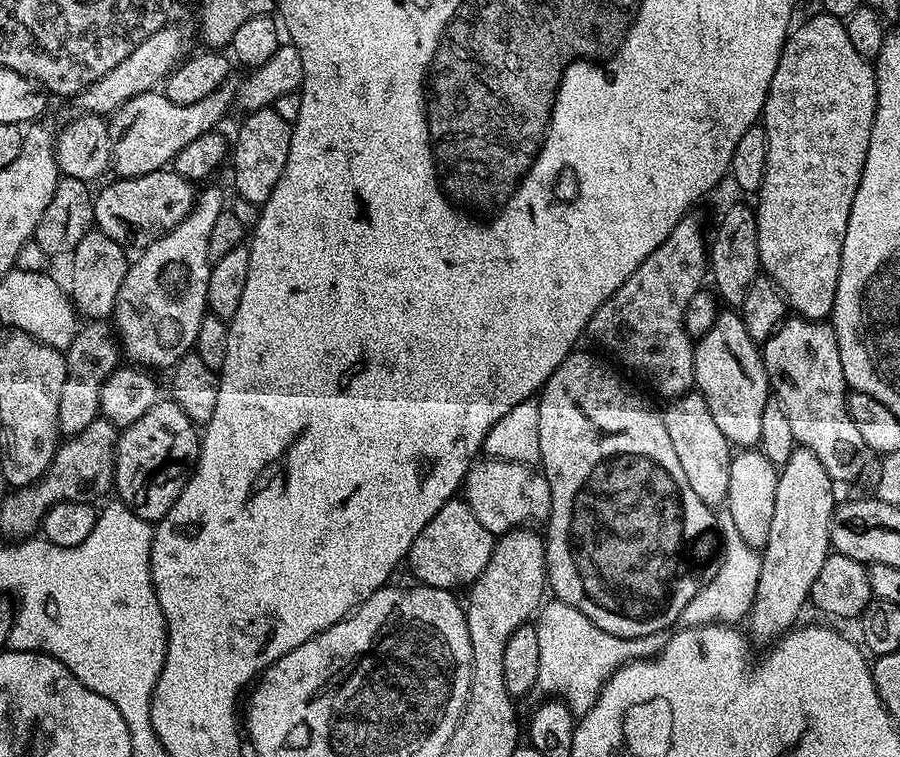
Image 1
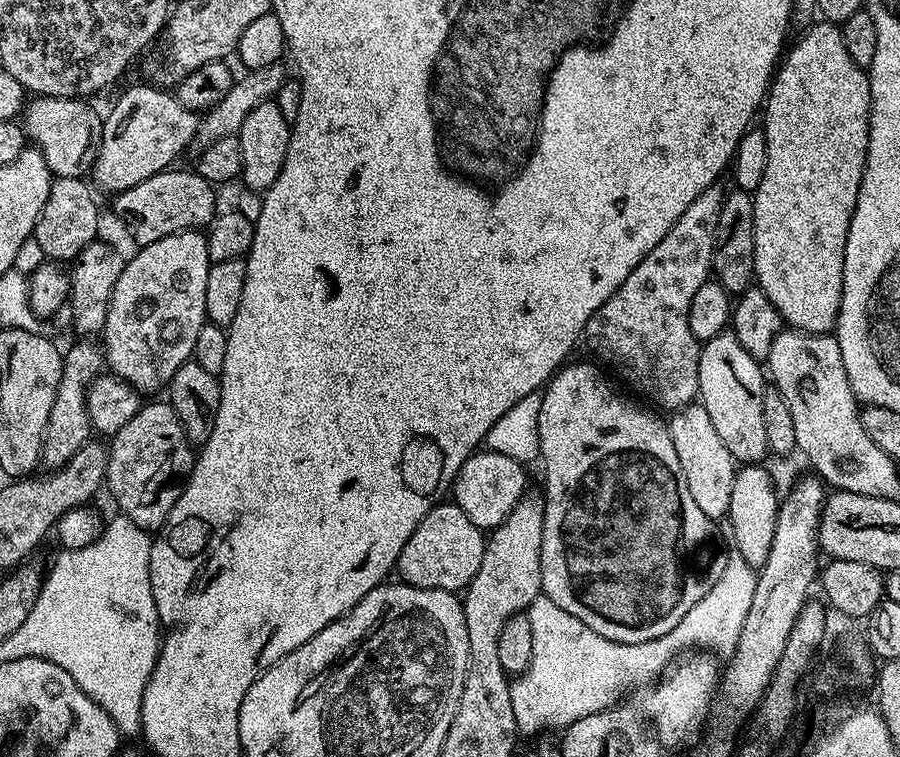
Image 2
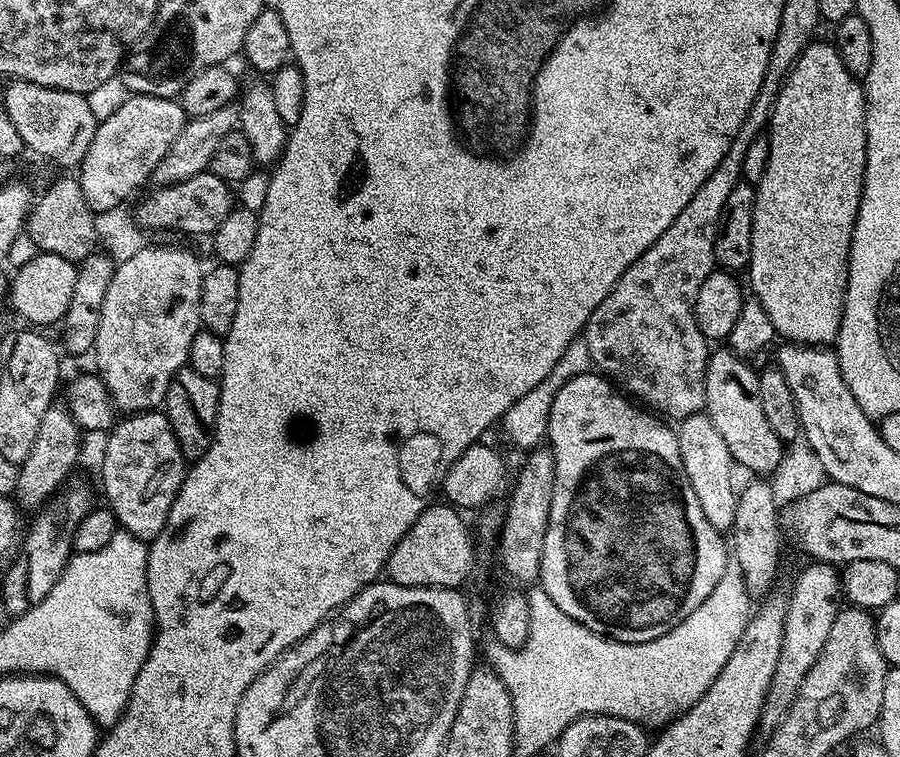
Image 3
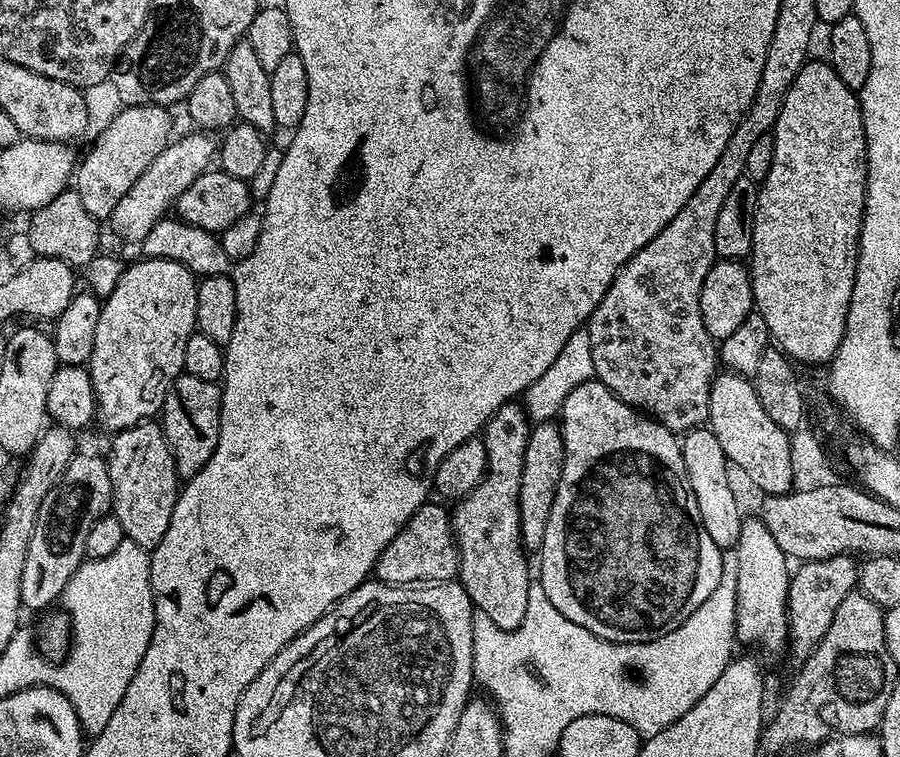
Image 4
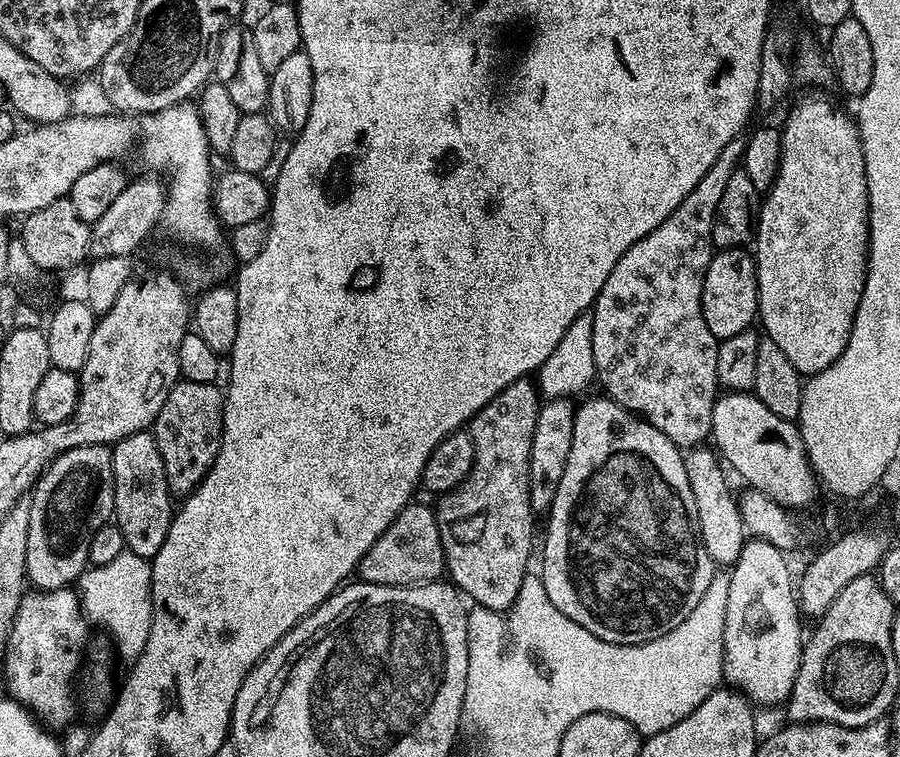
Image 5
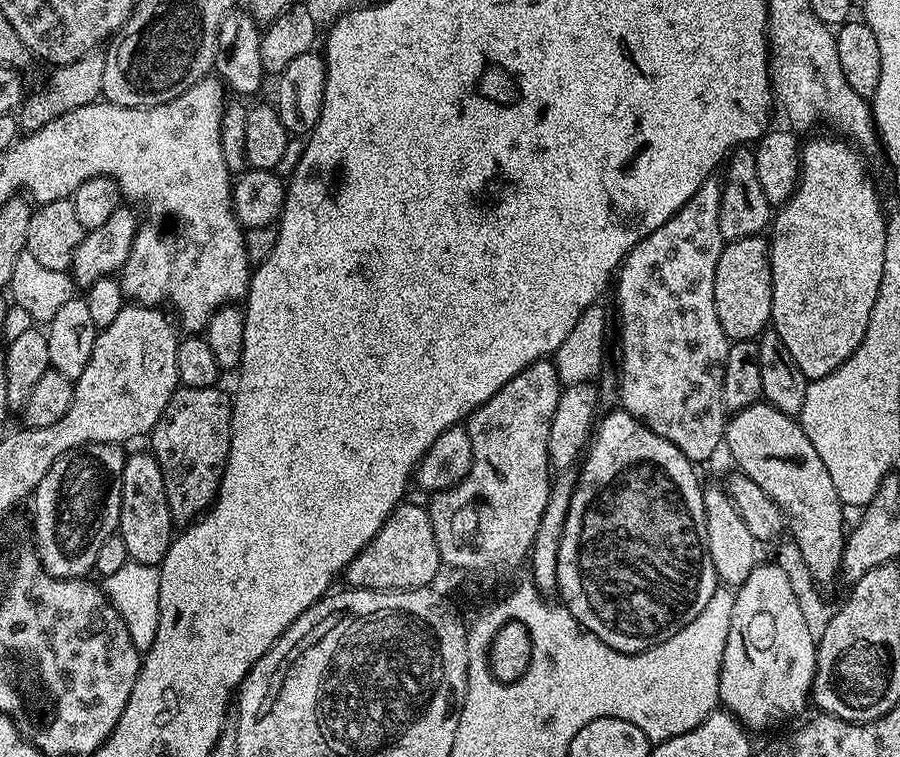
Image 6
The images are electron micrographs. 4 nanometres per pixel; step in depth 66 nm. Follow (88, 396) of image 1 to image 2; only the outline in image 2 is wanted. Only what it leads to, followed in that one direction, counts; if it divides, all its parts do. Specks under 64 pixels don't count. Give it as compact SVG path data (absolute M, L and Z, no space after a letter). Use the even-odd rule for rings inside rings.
M80 338L69 352L63 353L62 378L58 382L58 394L54 394L54 406L50 406L50 418L46 422L44 445L40 451L40 464L46 466L45 469L55 470L70 462L80 447L89 443L91 436L88 435L93 435L94 429L86 410L86 394L89 386L101 375L106 361L103 347L92 340L95 339Z

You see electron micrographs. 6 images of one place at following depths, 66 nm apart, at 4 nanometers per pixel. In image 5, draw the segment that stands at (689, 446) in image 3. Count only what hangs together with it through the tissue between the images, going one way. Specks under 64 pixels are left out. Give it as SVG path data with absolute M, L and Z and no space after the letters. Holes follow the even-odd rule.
M708 446L687 449L683 458L690 478L690 490L694 490L694 506L698 506L698 526L702 542L717 565L735 565L746 543L746 531L741 505L736 496L732 497L732 488L728 485L729 473L722 467L721 457Z

